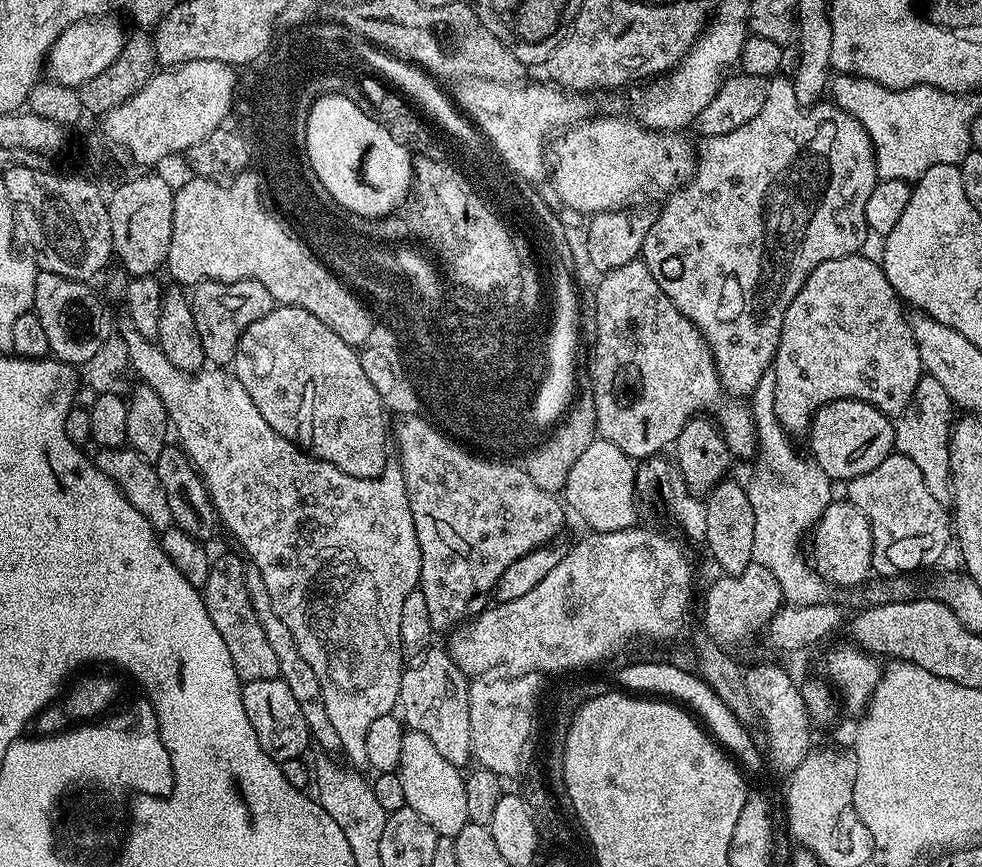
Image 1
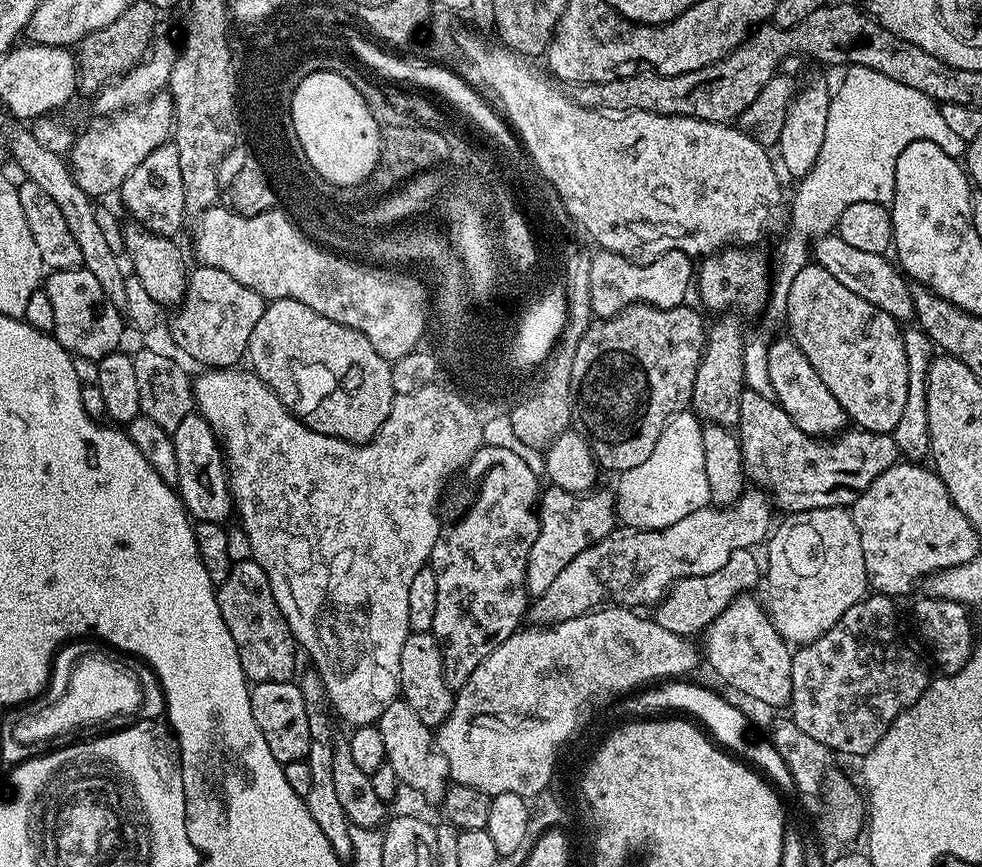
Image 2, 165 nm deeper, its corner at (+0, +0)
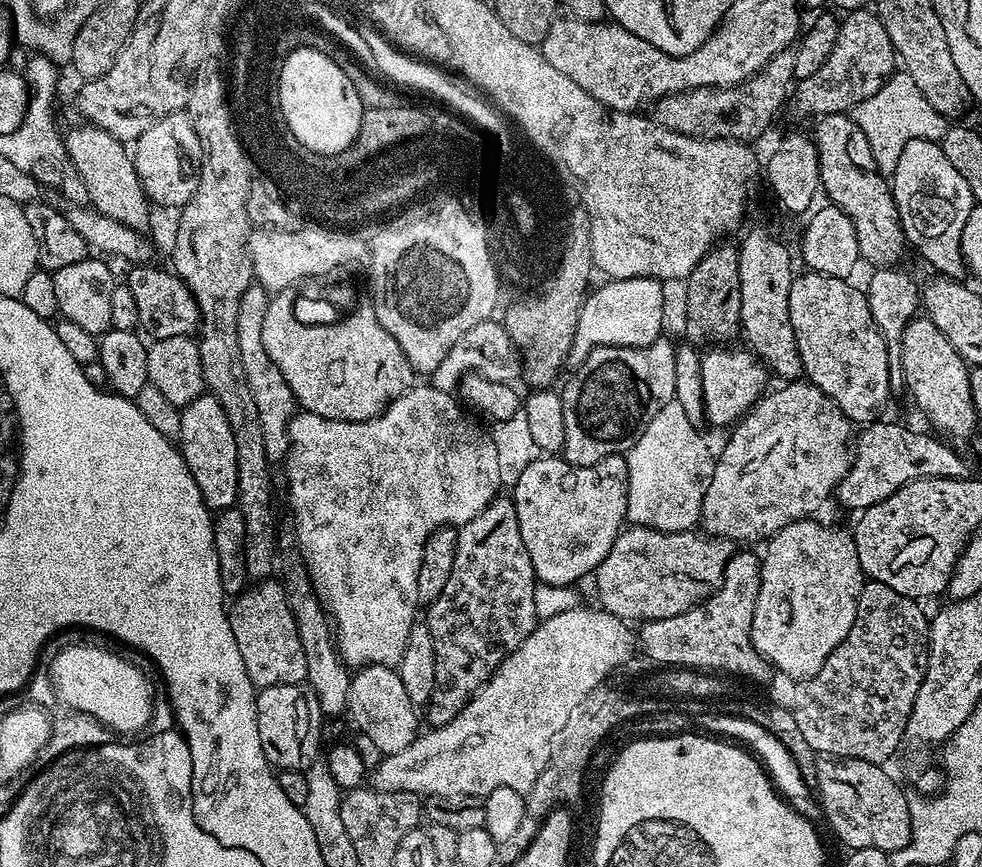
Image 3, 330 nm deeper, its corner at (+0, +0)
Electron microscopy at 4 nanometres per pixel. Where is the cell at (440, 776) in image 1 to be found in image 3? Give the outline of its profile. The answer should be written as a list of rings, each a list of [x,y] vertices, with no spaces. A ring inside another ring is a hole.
[[[368,664],[351,673],[348,681],[347,715],[352,716],[353,722],[360,727],[359,735],[370,738],[370,742],[374,742],[374,746],[378,746],[384,756],[406,750],[406,746],[415,742],[418,735],[416,712],[417,705],[412,704],[406,695],[396,668],[387,668],[384,664]]]

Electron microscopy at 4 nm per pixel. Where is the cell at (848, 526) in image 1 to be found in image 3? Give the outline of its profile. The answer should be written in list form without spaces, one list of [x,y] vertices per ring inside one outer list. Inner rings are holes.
[[[805,518],[787,524],[785,528],[775,532],[767,541],[766,547],[768,549],[762,552],[760,562],[760,593],[758,594],[758,602],[754,606],[754,618],[752,619],[752,645],[777,673],[785,672],[786,675],[792,676],[793,681],[805,680],[814,674],[818,674],[818,670],[822,670],[822,662],[826,662],[826,658],[830,658],[830,654],[834,654],[834,650],[842,642],[842,638],[846,638],[846,634],[850,634],[850,626],[854,626],[854,618],[858,610],[858,594],[866,582],[862,562],[858,562],[856,537],[851,531],[843,532],[840,528],[831,528],[828,524],[819,524],[816,518]]]

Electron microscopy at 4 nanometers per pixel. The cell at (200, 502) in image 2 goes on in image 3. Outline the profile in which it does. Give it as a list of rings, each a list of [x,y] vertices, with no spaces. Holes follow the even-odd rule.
[[[202,394],[180,409],[180,453],[186,466],[198,482],[204,505],[210,510],[233,507],[238,494],[238,456],[234,450],[234,434],[226,422],[226,412],[213,396]]]

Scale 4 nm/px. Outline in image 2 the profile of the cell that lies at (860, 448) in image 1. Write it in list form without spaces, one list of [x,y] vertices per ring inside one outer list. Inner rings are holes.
[[[791,338],[782,339],[772,340],[768,347],[770,386],[776,403],[782,410],[786,410],[786,414],[790,414],[794,426],[798,426],[798,430],[802,430],[806,434],[817,438],[831,438],[845,431],[846,414],[842,410],[838,398],[834,398],[834,394],[830,394],[830,390],[826,390],[822,378],[818,378],[818,370],[814,370],[814,366],[810,366],[810,358],[806,358],[806,354],[802,354],[799,346]]]

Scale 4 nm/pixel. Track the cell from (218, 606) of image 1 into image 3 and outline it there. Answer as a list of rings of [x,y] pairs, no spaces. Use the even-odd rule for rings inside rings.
[[[269,578],[245,587],[228,608],[230,630],[234,630],[234,642],[238,642],[238,654],[242,654],[242,666],[250,674],[250,682],[256,689],[270,686],[302,684],[307,681],[306,654],[302,654],[302,638],[298,638],[298,626],[294,626],[294,614],[286,602],[283,583]]]

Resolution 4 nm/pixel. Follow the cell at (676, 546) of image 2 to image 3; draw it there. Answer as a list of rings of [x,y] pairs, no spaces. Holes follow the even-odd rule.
[[[784,382],[781,388],[776,388],[772,393],[761,395],[760,399],[736,421],[732,432],[728,436],[728,441],[724,444],[724,449],[718,452],[715,457],[713,466],[713,480],[709,484],[709,488],[705,492],[704,501],[701,504],[701,512],[699,519],[704,524],[703,531],[713,536],[725,536],[727,540],[743,542],[743,540],[761,540],[767,541],[778,530],[782,530],[787,524],[792,524],[796,520],[803,520],[816,514],[816,511],[827,502],[835,493],[836,486],[844,481],[844,476],[848,473],[848,469],[852,466],[852,458],[854,455],[850,445],[854,440],[853,421],[848,419],[848,415],[831,400],[826,394],[822,394],[822,390],[818,390],[818,386],[814,386],[811,382],[803,382],[804,384],[796,384],[800,382]]]

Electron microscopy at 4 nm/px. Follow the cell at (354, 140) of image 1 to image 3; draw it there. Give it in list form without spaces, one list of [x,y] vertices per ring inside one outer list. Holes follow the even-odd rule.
[[[295,50],[284,57],[282,66],[282,111],[288,112],[290,130],[302,145],[322,154],[337,155],[355,143],[362,124],[363,113],[356,104],[356,92],[348,88],[348,80],[340,75],[341,65],[325,61],[323,54],[309,50]]]

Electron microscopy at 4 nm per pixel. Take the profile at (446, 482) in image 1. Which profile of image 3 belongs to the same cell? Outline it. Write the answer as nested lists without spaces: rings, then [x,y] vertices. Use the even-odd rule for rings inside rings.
[[[504,494],[497,495],[469,524],[456,534],[454,570],[442,594],[433,604],[427,605],[426,623],[430,638],[434,638],[434,690],[426,705],[428,724],[441,728],[458,715],[470,702],[472,695],[496,673],[496,667],[515,650],[533,630],[538,617],[534,606],[537,578],[530,554],[526,554],[526,542],[522,542],[522,530],[518,530],[518,514],[514,502]]]

